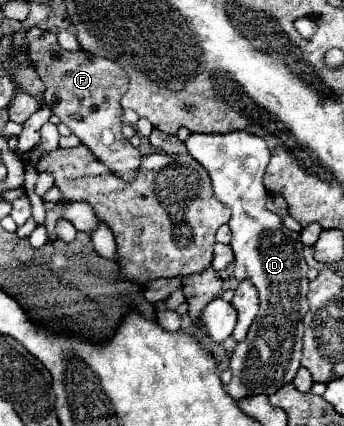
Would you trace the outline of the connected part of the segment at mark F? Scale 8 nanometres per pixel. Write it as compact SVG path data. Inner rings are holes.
M31 27L23 33L25 53L29 55L37 75L45 85L43 101L45 105L65 123L83 145L87 145L99 161L111 167L113 173L131 181L139 167L141 151L135 149L121 133L123 127L123 109L121 97L127 93L129 75L115 61L77 49L65 51L57 45L55 33L41 27Z

